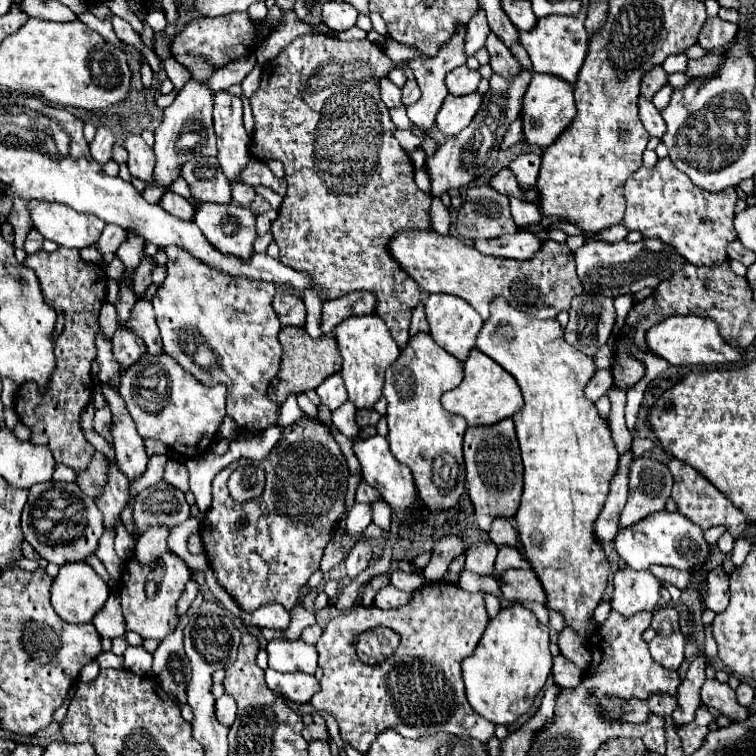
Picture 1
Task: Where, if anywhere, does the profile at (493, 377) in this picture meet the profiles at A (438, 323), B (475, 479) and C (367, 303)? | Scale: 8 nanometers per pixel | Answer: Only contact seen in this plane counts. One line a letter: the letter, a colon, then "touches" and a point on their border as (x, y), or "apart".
A: touches (468, 354)
B: touches (490, 424)
C: apart

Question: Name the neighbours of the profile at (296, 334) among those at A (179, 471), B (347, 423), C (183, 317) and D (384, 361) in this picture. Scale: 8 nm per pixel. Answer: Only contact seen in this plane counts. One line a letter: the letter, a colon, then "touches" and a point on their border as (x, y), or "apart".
A: apart
B: apart
C: touches (278, 370)
D: touches (338, 352)

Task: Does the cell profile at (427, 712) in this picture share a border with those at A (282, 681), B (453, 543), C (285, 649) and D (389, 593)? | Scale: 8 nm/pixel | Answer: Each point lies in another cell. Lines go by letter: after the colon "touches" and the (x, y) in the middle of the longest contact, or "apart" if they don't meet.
A: touches (317, 692)
B: touches (434, 581)
C: touches (317, 655)
D: touches (393, 608)

